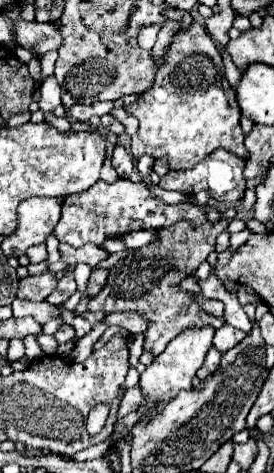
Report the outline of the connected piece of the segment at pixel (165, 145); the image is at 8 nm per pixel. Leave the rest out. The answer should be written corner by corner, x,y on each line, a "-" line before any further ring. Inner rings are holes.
192,22
192,28
188,32
178,32
174,36
174,42
170,44
170,50
160,64
156,72
154,86
146,90
134,104
124,106
124,110
132,116
138,118
140,128
132,136
132,156
140,158
144,154
152,158
168,156
170,158
170,168
174,170
186,170
196,166
204,156
210,152
224,148
240,158
248,158
246,148
244,148
244,132
240,128
240,108
236,104
236,92
224,78
224,64
222,56
214,44
214,40
206,34
204,26
200,22

